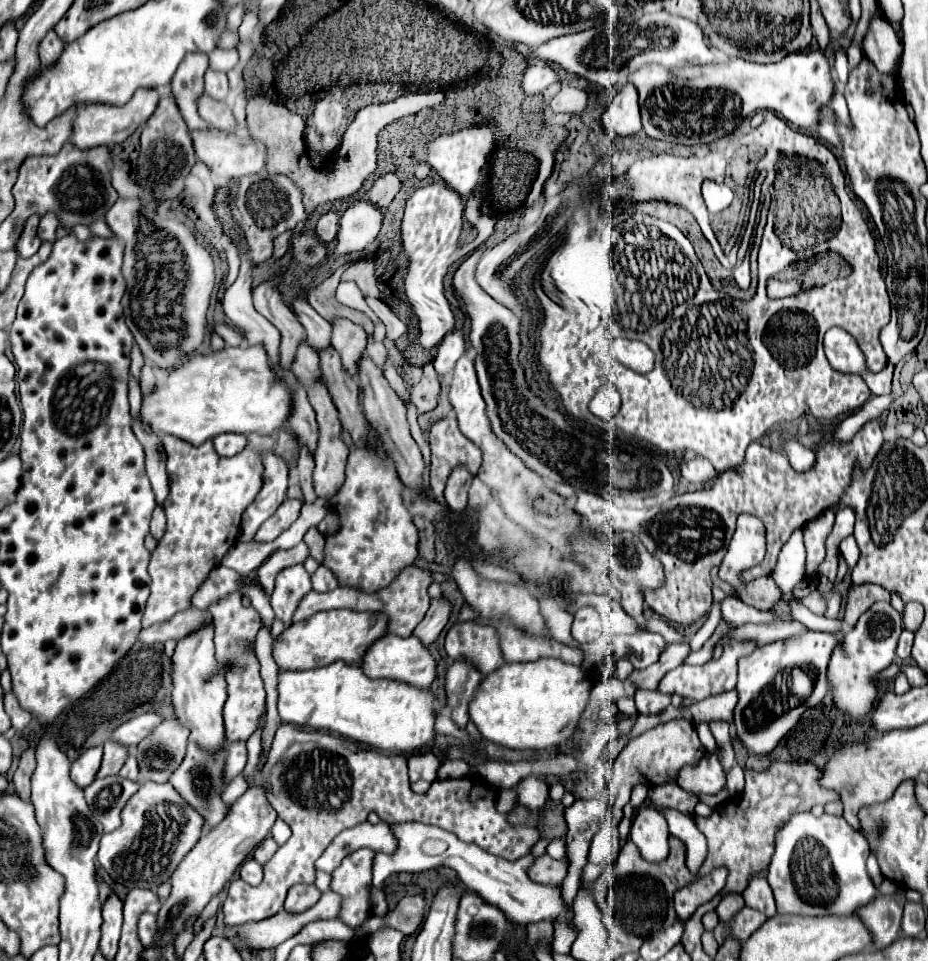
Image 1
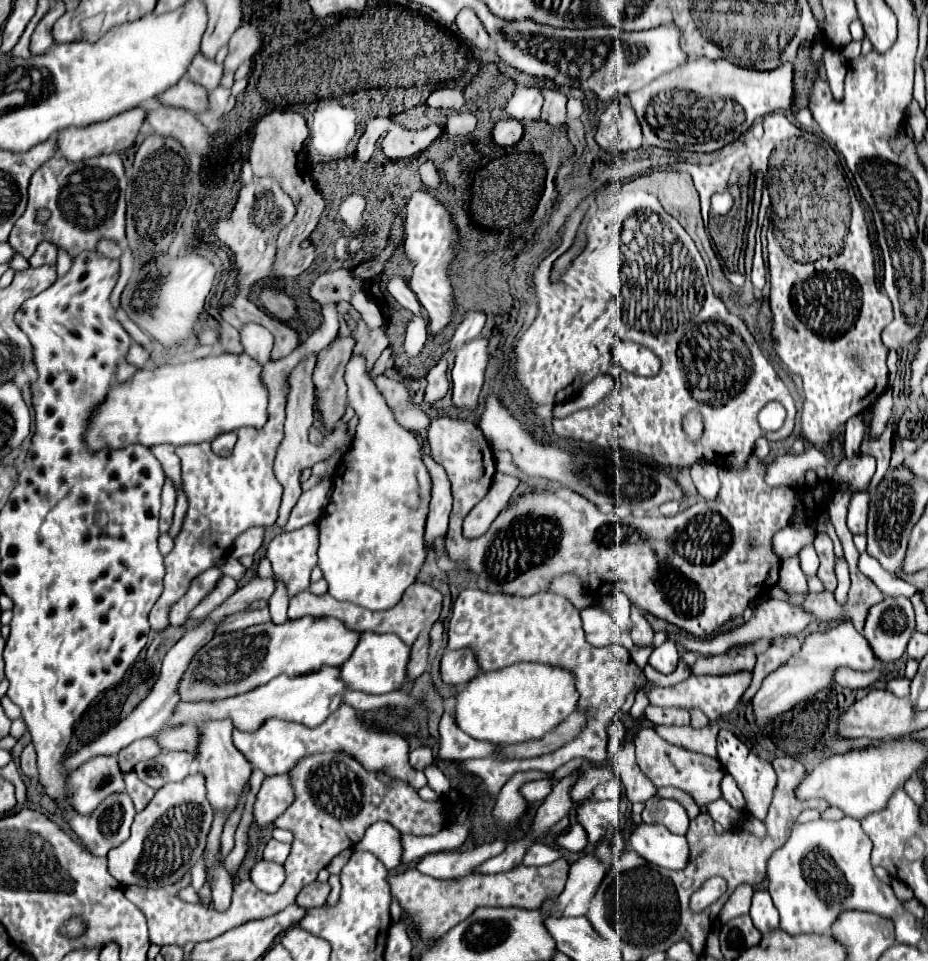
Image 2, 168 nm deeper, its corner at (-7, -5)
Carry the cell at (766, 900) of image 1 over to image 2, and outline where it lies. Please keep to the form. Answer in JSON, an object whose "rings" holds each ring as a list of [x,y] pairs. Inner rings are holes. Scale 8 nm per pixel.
{"rings":[[[757,890],[753,894],[753,904],[751,904],[751,920],[755,928],[761,934],[773,932],[779,928],[779,912],[773,906],[773,900],[767,890]]]}

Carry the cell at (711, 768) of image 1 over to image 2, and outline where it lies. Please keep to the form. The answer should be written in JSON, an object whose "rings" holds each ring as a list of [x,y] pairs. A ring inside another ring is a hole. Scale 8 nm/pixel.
{"rings":[[[727,774],[727,776],[723,778],[723,782],[721,782],[721,790],[723,790],[723,798],[725,798],[735,810],[739,810],[739,812],[745,810],[745,798],[743,798],[741,790],[737,788],[733,776]]]}

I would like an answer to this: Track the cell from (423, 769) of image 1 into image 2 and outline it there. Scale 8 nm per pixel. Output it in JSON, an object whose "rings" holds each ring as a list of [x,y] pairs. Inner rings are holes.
{"rings":[[[419,746],[419,748],[415,748],[415,750],[409,754],[409,762],[411,762],[411,766],[417,768],[417,770],[423,770],[423,768],[429,766],[433,760],[435,760],[435,758],[433,758],[433,752],[431,752],[429,746]]]}

